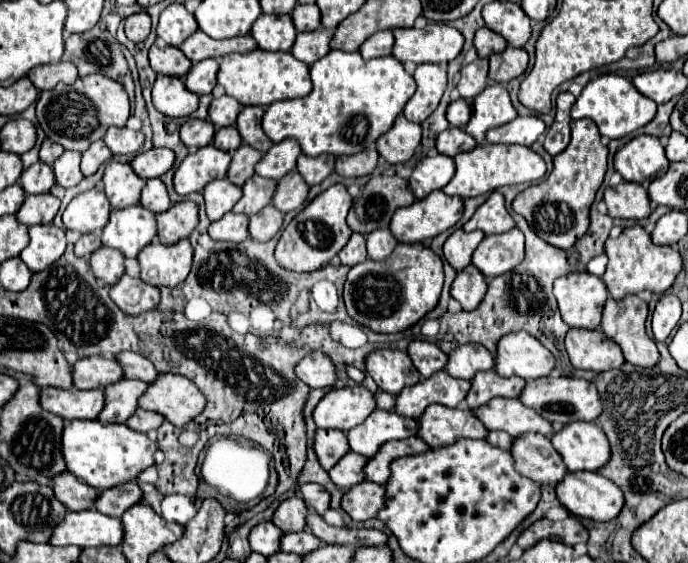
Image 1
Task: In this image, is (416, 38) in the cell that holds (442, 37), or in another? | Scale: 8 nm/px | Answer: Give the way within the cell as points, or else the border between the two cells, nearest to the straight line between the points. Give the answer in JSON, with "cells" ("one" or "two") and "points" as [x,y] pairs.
{"cells":"one","points":[[429,42]]}

